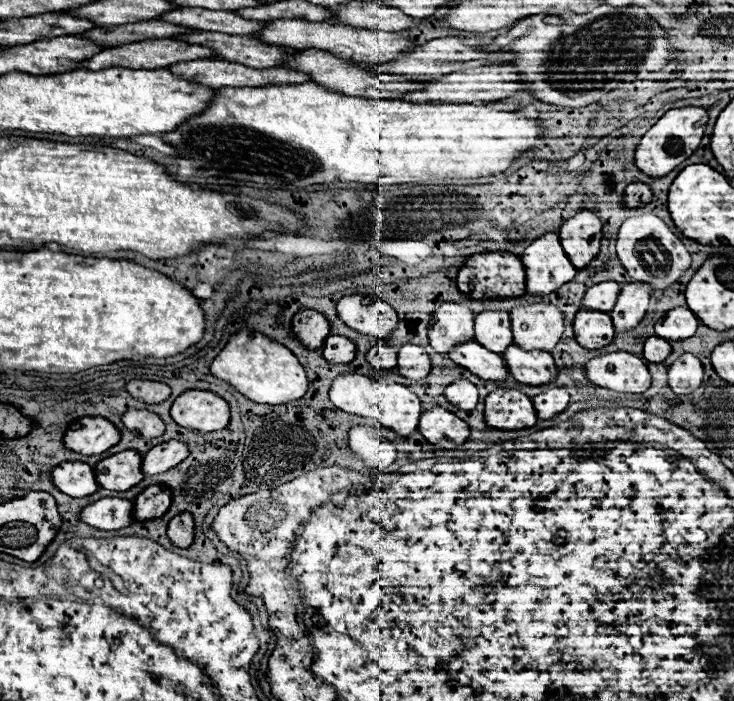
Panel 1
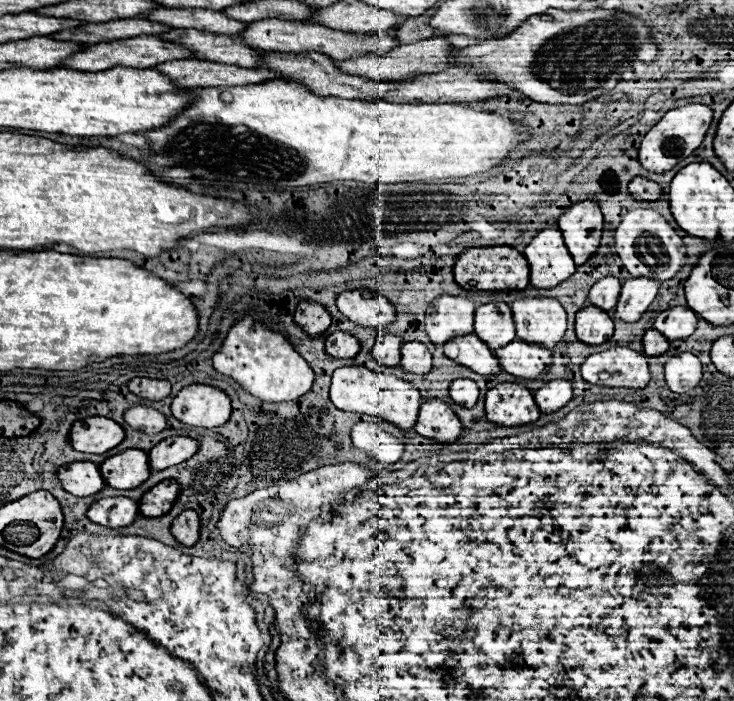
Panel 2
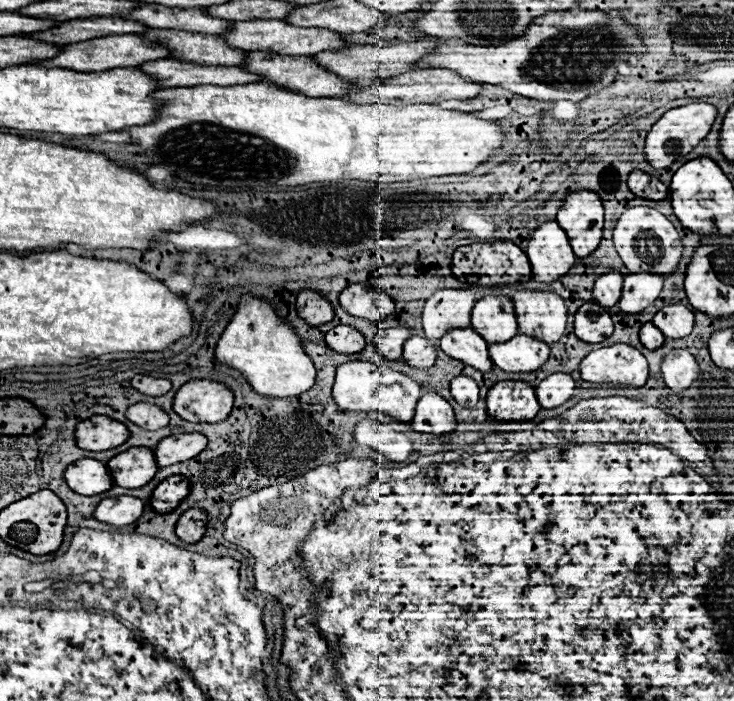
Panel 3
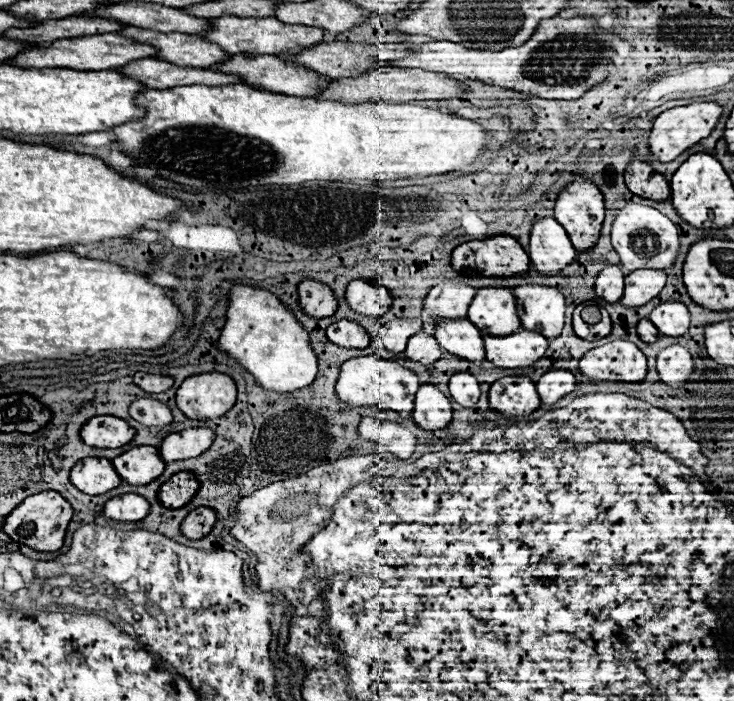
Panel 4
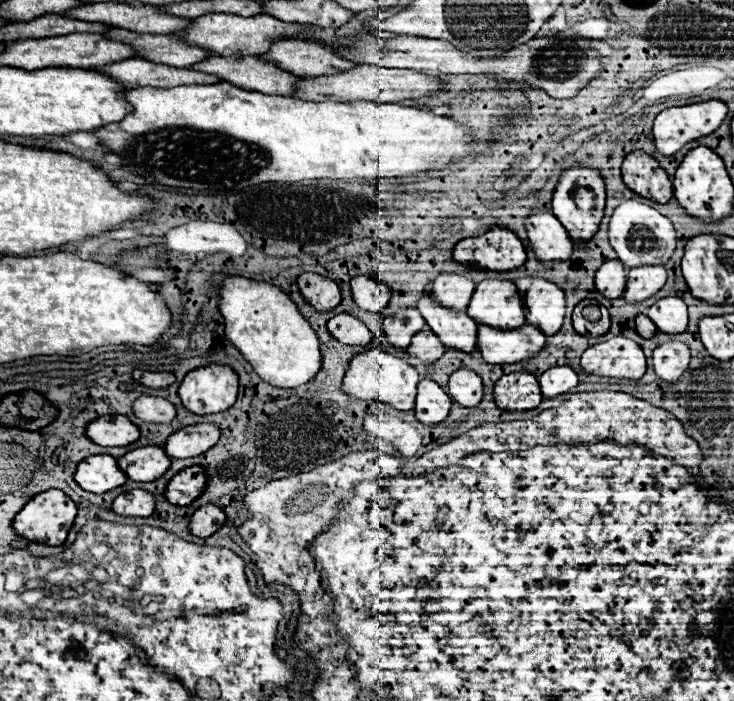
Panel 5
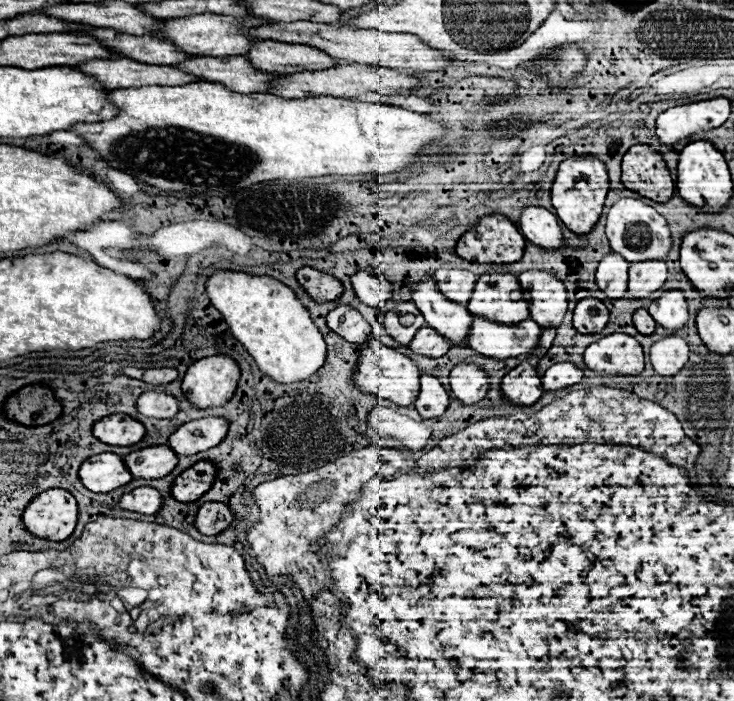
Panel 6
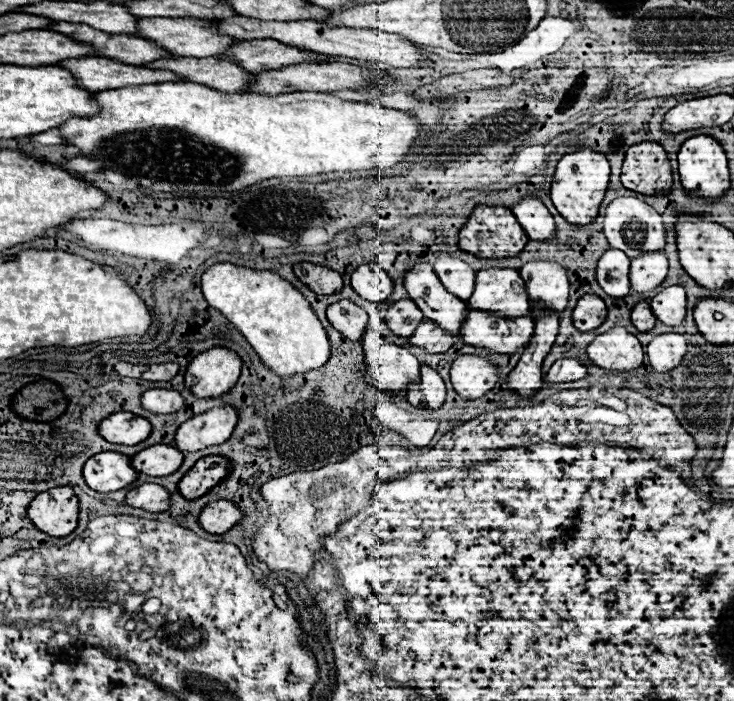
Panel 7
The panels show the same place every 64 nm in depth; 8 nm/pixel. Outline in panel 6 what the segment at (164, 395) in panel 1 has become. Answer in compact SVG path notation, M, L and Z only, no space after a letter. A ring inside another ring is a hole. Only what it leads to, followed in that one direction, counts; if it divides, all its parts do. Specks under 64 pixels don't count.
M122 368L122 374L132 376L136 380L144 380L148 384L168 384L178 378L176 368Z

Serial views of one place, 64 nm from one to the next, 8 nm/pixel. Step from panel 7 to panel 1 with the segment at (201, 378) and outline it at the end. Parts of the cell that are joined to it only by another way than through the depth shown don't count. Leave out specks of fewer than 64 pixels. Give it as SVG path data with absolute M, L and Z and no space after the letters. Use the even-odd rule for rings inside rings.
M186 390L172 404L172 418L184 428L198 432L220 430L230 420L230 406L208 390Z

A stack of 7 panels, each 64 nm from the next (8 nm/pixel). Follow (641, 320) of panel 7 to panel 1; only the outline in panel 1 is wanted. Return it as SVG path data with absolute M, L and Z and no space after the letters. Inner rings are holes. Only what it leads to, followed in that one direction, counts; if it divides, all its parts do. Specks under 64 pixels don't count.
M658 336L646 338L644 342L644 358L648 362L662 362L664 358L668 358L670 352L672 352L672 346L666 340L660 340Z

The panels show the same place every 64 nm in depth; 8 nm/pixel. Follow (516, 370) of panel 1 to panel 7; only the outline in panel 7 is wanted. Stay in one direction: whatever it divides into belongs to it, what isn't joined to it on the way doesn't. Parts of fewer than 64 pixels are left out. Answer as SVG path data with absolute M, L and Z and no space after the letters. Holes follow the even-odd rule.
M468 306L466 320L460 326L460 336L466 344L486 348L488 352L508 354L528 346L534 334L530 316L500 318L496 312L476 310Z

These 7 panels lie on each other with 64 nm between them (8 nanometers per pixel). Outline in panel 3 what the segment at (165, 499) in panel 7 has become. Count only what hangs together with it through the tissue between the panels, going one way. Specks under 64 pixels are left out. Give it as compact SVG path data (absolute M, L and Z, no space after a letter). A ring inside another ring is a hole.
M118 496L118 498L106 498L98 504L94 518L112 526L126 526L136 522L144 514L146 502L134 496Z

